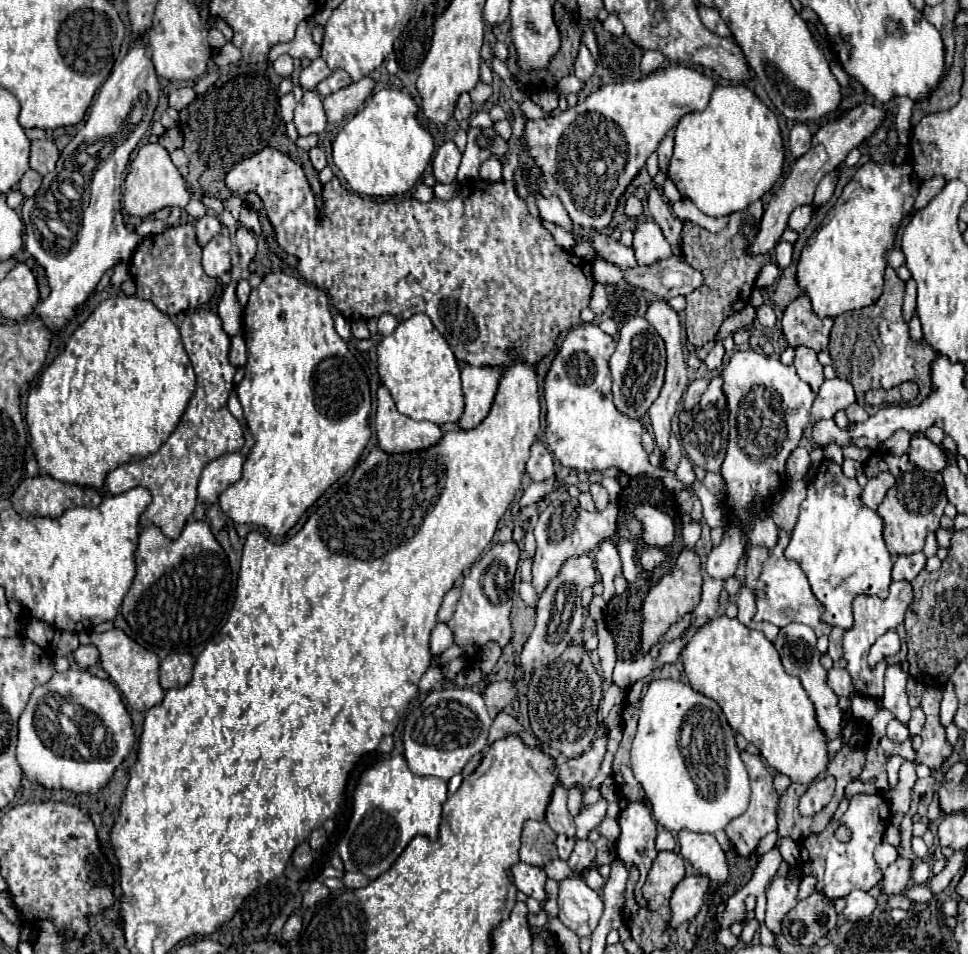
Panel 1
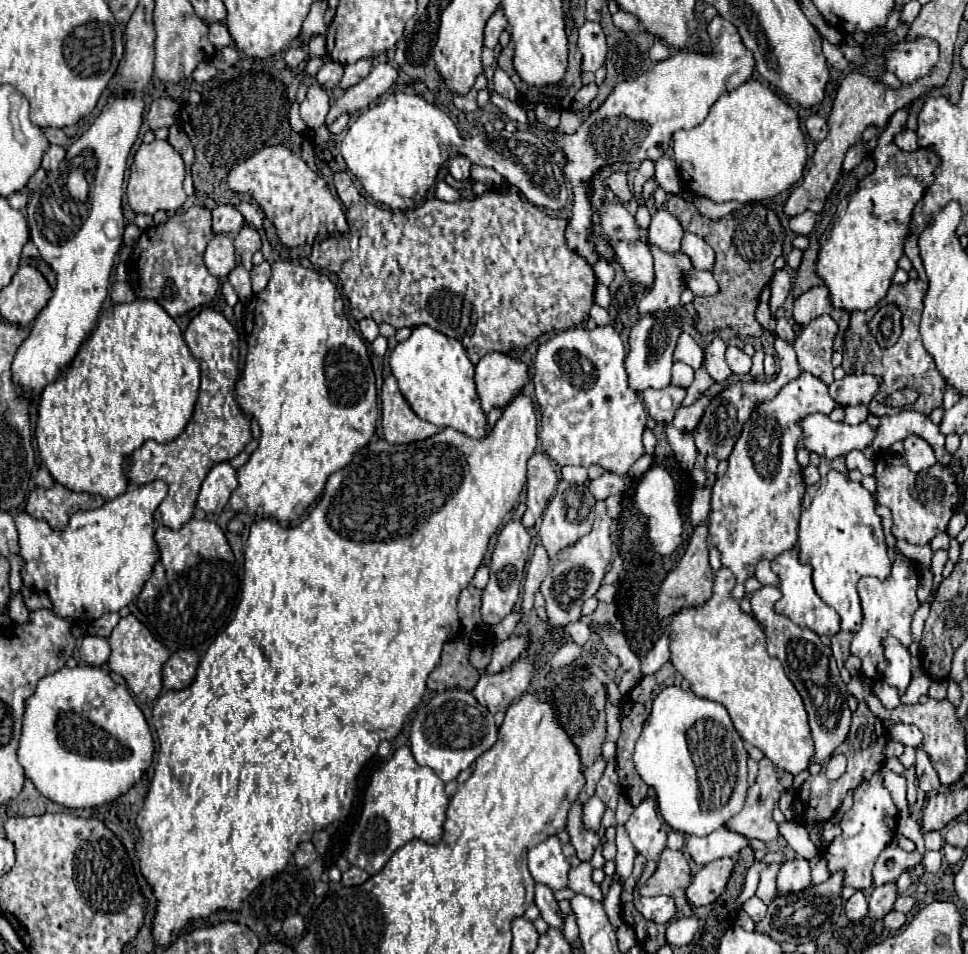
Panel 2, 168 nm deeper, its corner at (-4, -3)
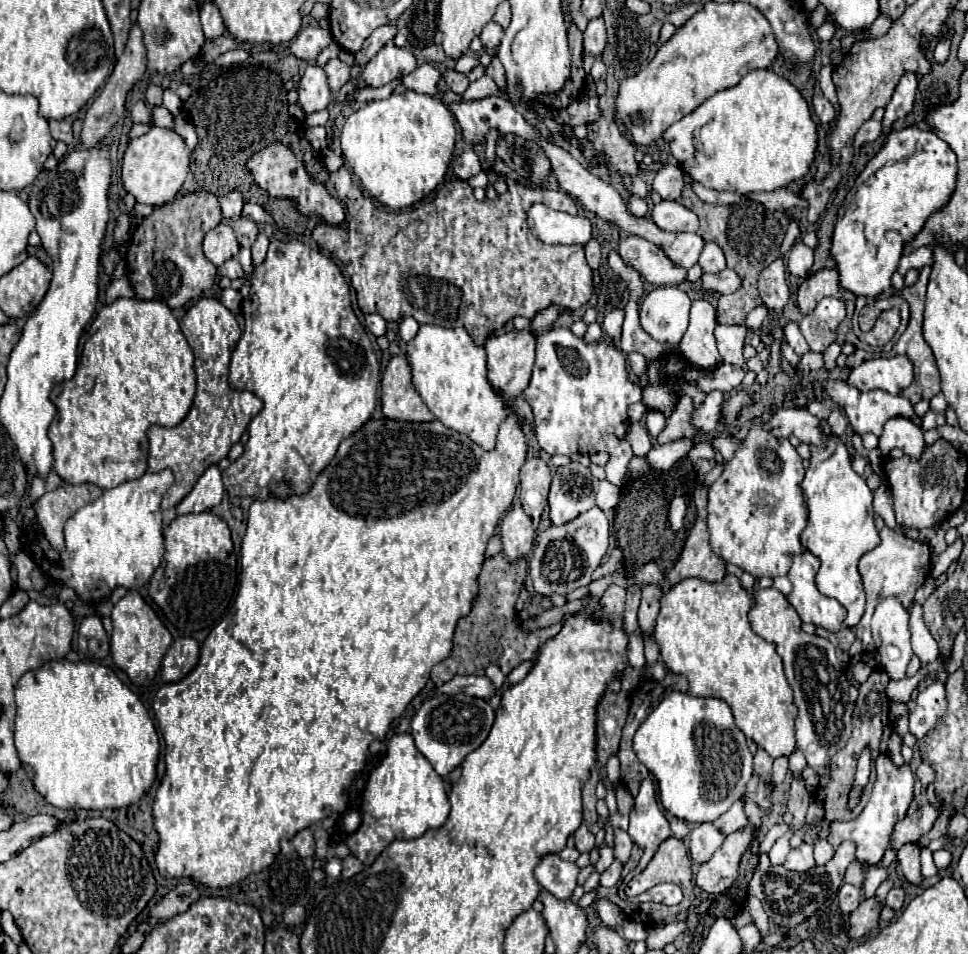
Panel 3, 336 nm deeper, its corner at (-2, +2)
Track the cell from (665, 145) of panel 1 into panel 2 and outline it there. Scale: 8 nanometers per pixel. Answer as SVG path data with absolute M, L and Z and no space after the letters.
M660 157L656 161L656 181L658 185L666 191L666 193L680 193L682 189L682 181L678 175L678 167L674 163L674 159L670 157Z

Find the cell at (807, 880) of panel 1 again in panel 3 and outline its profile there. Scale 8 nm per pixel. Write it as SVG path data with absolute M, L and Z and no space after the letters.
M818 840L818 842L814 844L814 858L816 858L816 864L818 864L818 866L826 864L832 856L834 856L834 848L830 846L828 840Z

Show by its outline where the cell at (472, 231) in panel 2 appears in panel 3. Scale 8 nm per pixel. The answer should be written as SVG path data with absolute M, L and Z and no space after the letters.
M344 166L330 174L330 182L334 184L336 198L346 210L346 222L344 226L324 226L324 222L316 224L312 236L322 250L326 248L342 260L356 290L358 306L364 314L376 312L388 322L412 316L418 324L438 324L444 328L464 326L476 344L484 344L488 334L504 328L504 324L516 314L532 318L550 304L560 304L566 310L578 310L592 296L594 272L586 262L584 246L544 244L526 224L526 212L534 202L542 202L552 210L568 212L572 216L578 214L574 200L566 192L512 184L496 202L478 202L466 182L452 180L446 182L428 204L396 212L372 204L374 200L352 182L352 174Z

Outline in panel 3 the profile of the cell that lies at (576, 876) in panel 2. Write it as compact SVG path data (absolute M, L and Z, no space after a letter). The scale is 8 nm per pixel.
M600 898L600 900L596 902L596 910L598 910L600 920L602 920L606 926L610 926L610 928L620 926L620 924L624 922L622 910L620 910L616 904L612 904L610 900L606 900L606 898Z

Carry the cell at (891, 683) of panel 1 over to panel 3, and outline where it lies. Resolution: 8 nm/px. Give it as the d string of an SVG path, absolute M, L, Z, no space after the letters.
M884 598L872 616L872 636L880 654L882 668L892 680L906 678L906 666L914 656L908 630L910 610L898 598Z

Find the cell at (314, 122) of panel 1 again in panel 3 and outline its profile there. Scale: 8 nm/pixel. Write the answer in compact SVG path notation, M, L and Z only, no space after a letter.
M314 64L308 66L298 82L298 94L300 94L300 108L306 114L312 114L316 110L324 110L330 102L330 88L326 82L326 72L322 66Z

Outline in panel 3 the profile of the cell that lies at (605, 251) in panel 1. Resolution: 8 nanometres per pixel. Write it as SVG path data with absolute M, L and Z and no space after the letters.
M628 236L620 242L620 256L634 266L650 284L680 284L686 282L686 268L670 262L664 250L652 242Z

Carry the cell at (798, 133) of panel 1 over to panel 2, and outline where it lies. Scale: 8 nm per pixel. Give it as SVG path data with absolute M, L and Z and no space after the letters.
M810 115L808 119L806 119L806 133L808 133L808 137L814 141L814 143L820 143L820 135L822 135L822 139L824 139L824 135L828 133L828 125L826 125L826 121L820 117L820 115Z

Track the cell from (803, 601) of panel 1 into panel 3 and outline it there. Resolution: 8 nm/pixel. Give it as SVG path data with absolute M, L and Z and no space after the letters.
M808 550L792 558L788 578L794 590L788 596L788 602L796 608L798 616L804 622L822 626L828 632L838 632L842 628L842 620L846 618L846 608L838 600L826 598L818 592L814 582L818 568L820 560Z

